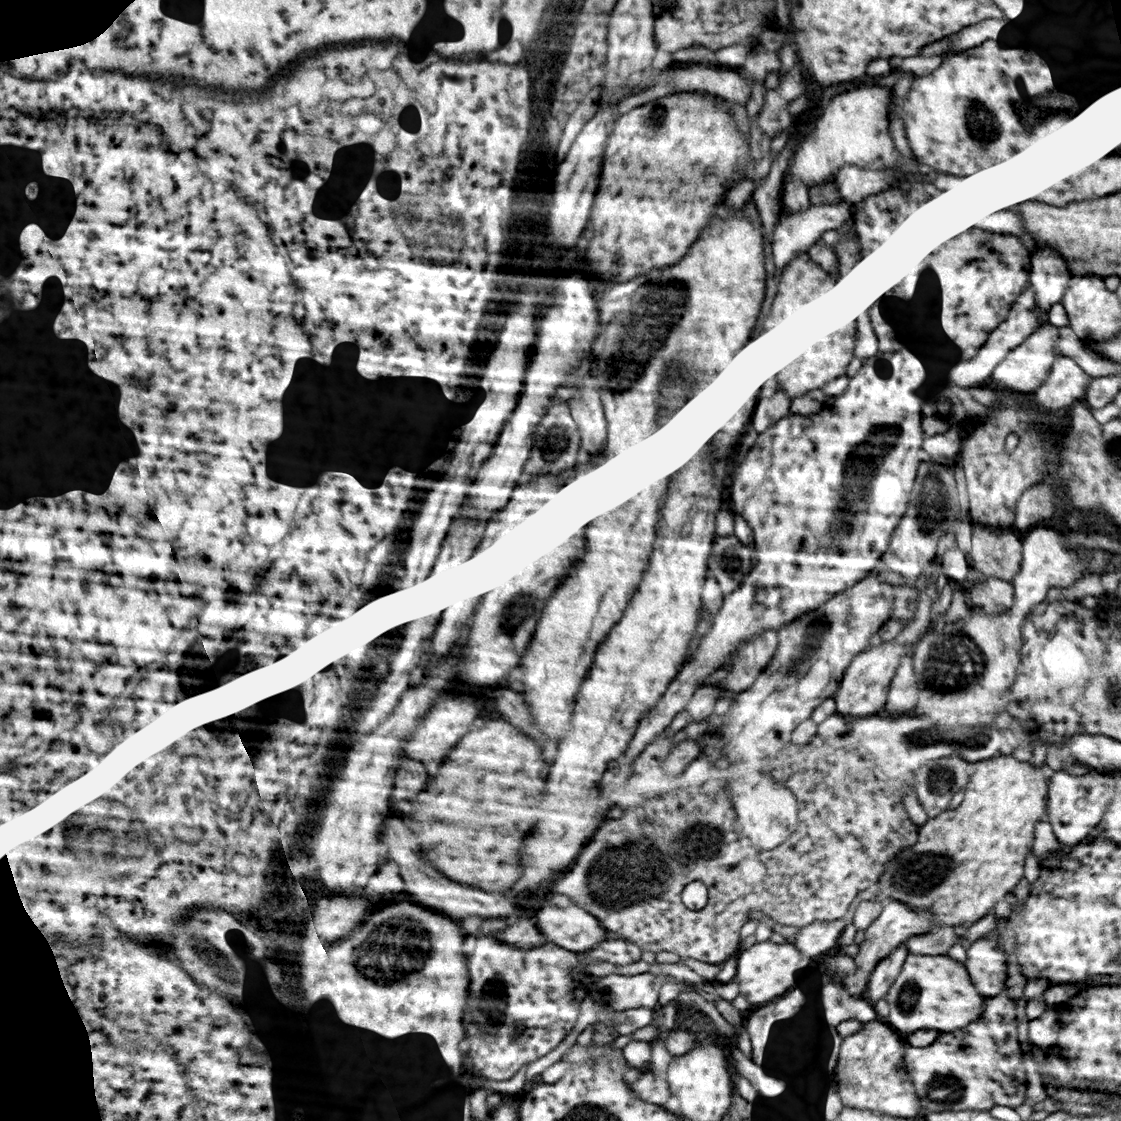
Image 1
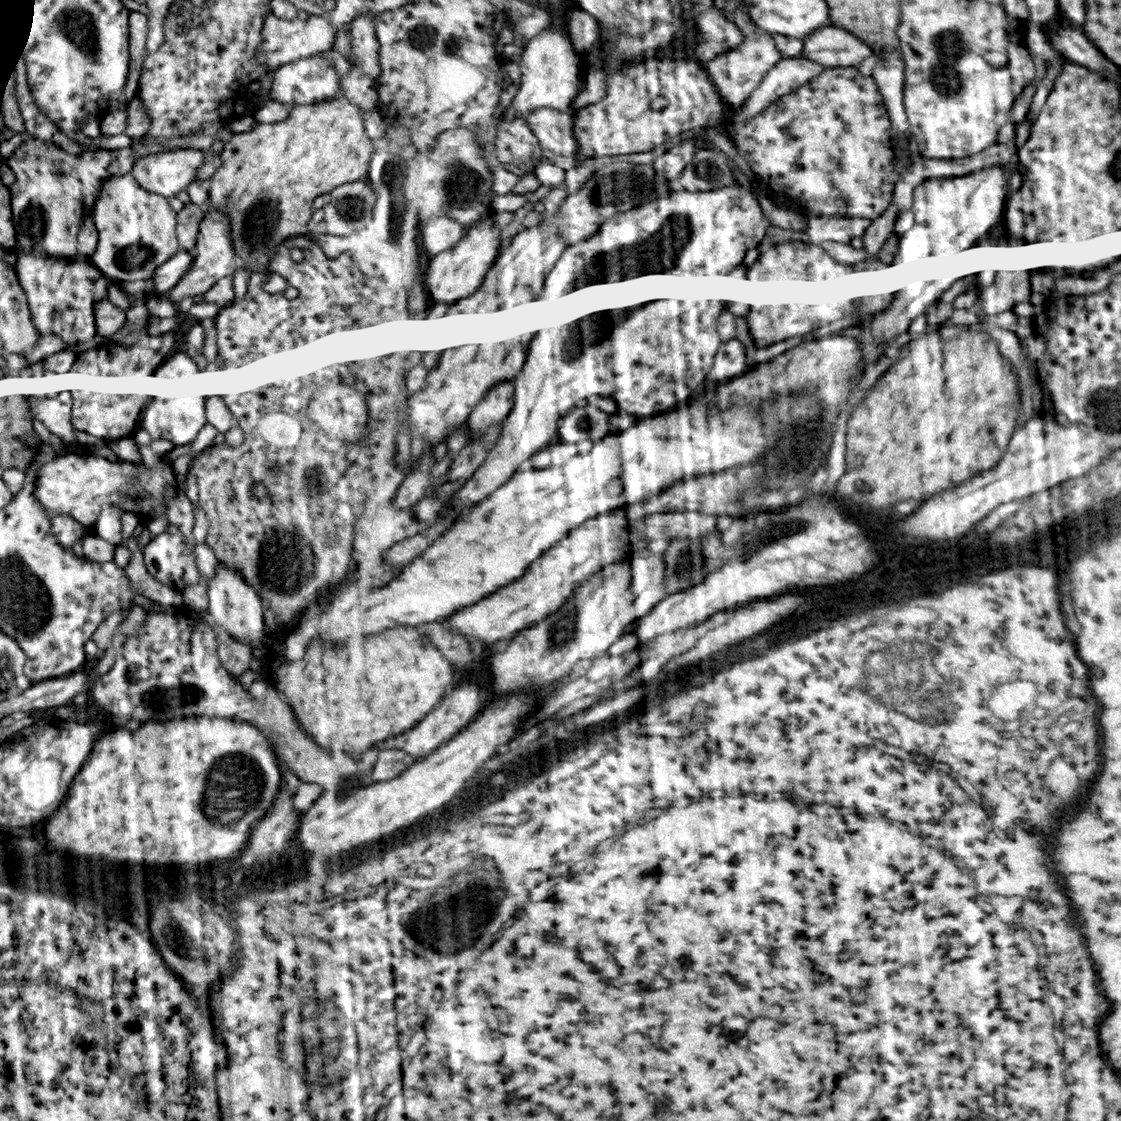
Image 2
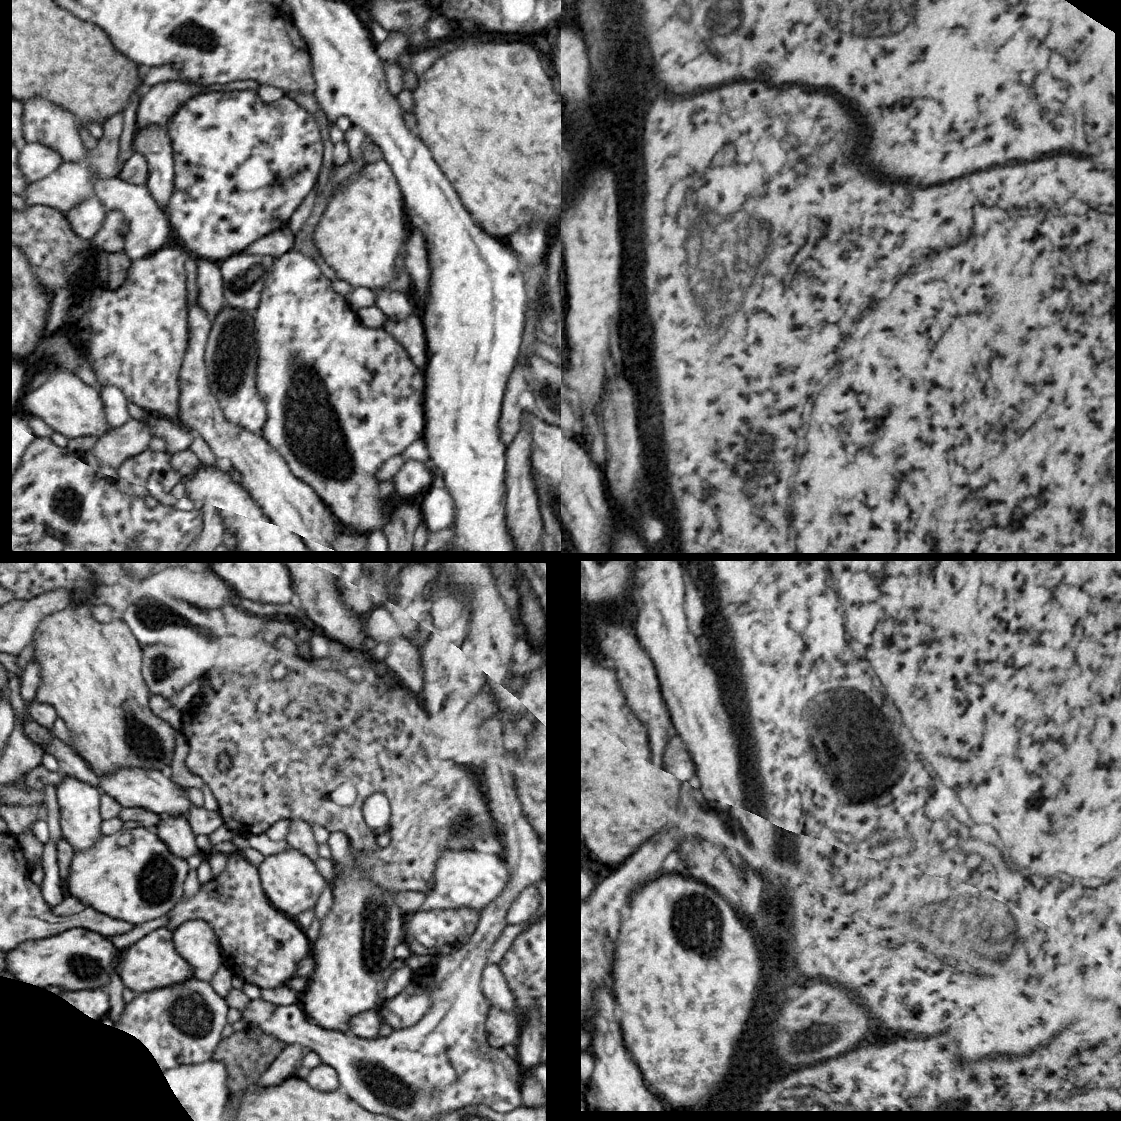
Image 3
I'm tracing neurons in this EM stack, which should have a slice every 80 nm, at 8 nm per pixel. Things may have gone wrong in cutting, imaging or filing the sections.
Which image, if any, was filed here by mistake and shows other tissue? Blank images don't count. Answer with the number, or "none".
none

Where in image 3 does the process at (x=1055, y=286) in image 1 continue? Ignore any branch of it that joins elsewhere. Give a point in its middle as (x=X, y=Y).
(x=163, y=100)

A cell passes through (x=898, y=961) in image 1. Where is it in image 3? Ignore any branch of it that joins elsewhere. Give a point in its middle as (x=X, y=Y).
(x=176, y=833)

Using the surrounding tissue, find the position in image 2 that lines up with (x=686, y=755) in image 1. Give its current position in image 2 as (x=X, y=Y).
(x=405, y=496)

